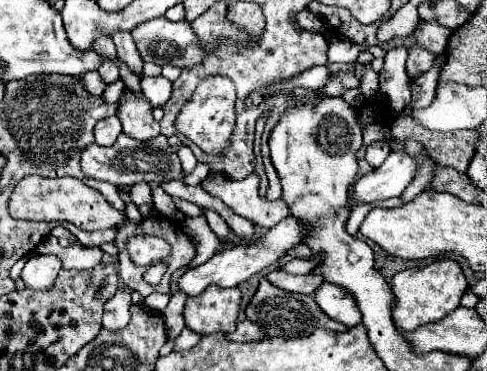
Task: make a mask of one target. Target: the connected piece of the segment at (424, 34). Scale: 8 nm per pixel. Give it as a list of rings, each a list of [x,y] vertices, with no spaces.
[[[423,23],[409,39],[395,37],[395,39],[391,39],[387,45],[379,45],[379,47],[385,49],[385,51],[389,51],[389,49],[393,49],[393,47],[411,45],[413,41],[417,41],[419,45],[427,47],[431,53],[441,55],[441,53],[445,53],[445,49],[447,49],[449,35],[451,35],[451,31],[449,31],[447,27],[441,27],[441,25],[437,25],[437,23]]]

